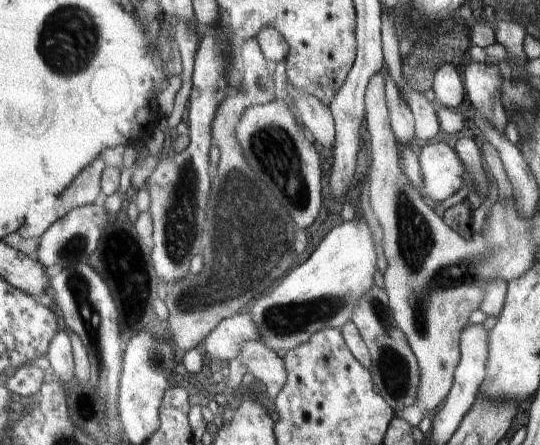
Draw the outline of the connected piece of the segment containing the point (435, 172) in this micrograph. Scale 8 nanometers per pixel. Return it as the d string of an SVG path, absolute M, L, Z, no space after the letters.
M425 142L420 143L420 147L417 163L421 167L421 185L415 189L423 199L427 197L440 207L465 185L461 175L466 170L447 143Z

